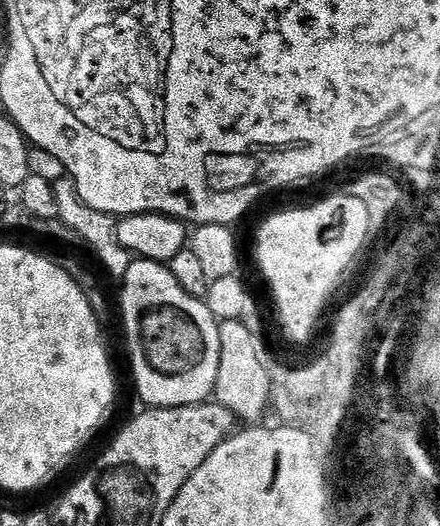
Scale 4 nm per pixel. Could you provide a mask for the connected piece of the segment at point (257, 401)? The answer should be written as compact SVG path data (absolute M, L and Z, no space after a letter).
M240 319L219 322L220 333L220 369L216 373L216 385L213 398L224 404L239 420L258 421L271 406L271 381L267 370L259 363L256 348L251 340L251 331Z

